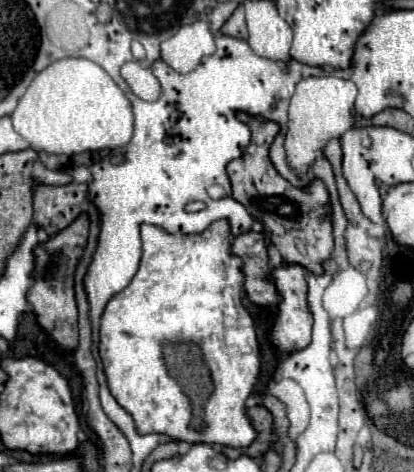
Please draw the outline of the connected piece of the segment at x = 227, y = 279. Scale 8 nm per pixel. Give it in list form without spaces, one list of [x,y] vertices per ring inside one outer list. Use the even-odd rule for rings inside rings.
[[[217,220],[201,234],[171,234],[159,226],[143,224],[141,242],[143,258],[137,274],[125,290],[109,300],[101,320],[99,354],[111,394],[121,406],[125,406],[125,410],[129,410],[129,414],[133,414],[139,434],[157,432],[189,444],[207,442],[233,448],[249,446],[257,438],[257,430],[245,412],[245,400],[253,392],[261,360],[253,318],[241,304],[245,282],[241,268],[243,262],[239,256],[231,254],[233,234],[229,222]],[[165,338],[199,340],[201,350],[205,350],[205,358],[209,358],[209,366],[213,366],[213,382],[217,382],[217,390],[213,392],[213,398],[209,398],[209,406],[205,406],[205,422],[209,422],[209,430],[205,430],[205,434],[193,434],[193,430],[189,430],[189,406],[185,406],[185,398],[181,398],[177,382],[169,382],[169,374],[165,374],[165,366],[161,366],[161,342],[165,342]]]

